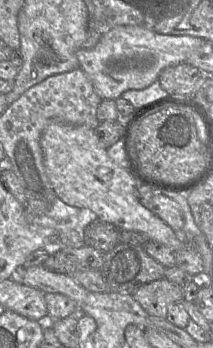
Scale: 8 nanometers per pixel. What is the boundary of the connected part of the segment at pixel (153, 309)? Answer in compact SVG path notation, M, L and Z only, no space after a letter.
M162 278L139 287L132 297L150 315L166 318L169 306L183 301L183 288Z

